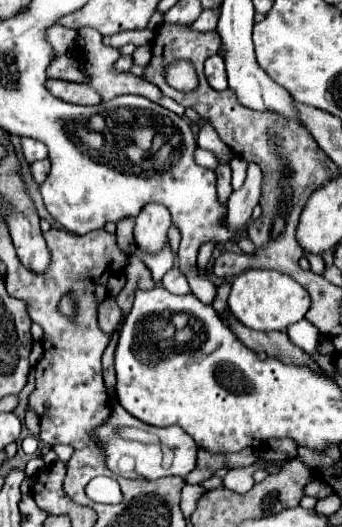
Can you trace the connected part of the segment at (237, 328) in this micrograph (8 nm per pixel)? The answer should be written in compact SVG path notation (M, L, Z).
M227 310L229 318L227 318L227 326L233 330L233 334L237 338L241 338L241 342L249 348L253 348L255 352L267 352L269 356L279 356L285 362L297 362L297 364L309 364L311 368L317 368L317 364L313 360L309 360L309 356L305 356L301 352L301 348L297 348L287 332L257 332L257 330L247 330L241 322L237 322L231 312Z

